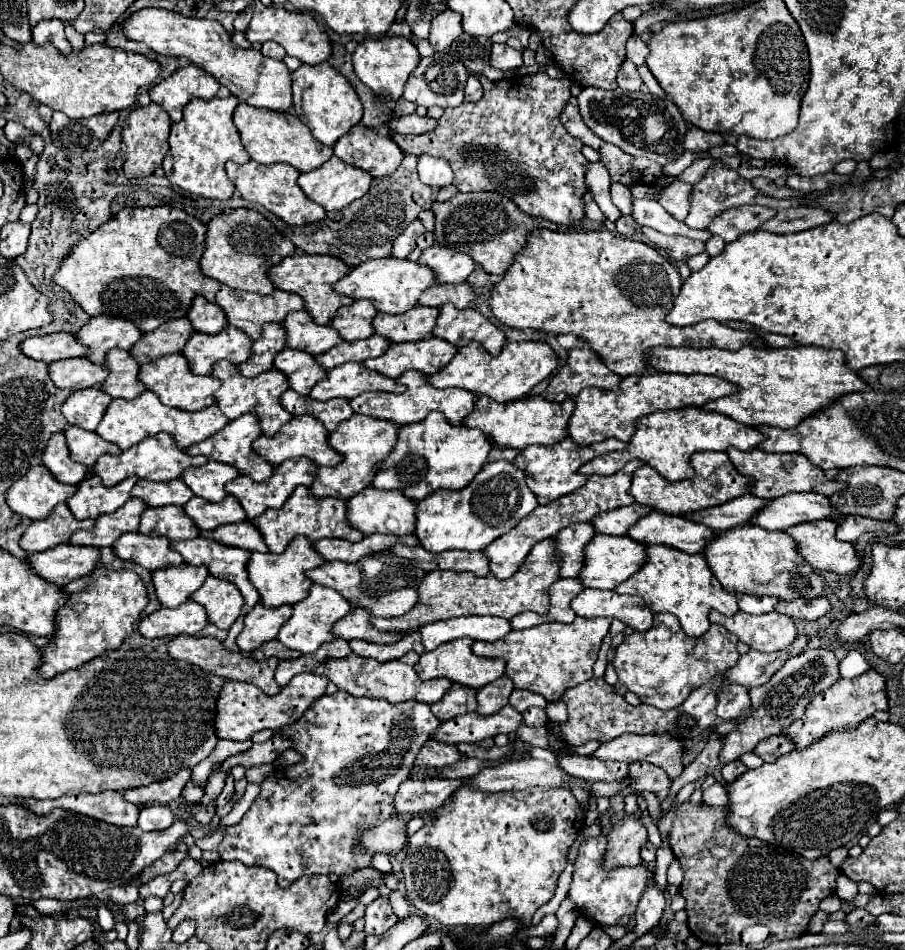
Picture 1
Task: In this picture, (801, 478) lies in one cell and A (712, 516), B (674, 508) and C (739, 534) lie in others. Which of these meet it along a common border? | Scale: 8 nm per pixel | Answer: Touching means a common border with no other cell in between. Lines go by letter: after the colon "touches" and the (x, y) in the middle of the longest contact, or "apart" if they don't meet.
A: touches (757, 496)
B: touches (739, 471)
C: apart

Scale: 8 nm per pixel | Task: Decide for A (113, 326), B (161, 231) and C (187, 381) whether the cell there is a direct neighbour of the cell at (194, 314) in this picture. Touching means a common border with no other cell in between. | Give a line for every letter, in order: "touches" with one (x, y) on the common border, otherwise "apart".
A: apart
B: touches (193, 298)
C: apart

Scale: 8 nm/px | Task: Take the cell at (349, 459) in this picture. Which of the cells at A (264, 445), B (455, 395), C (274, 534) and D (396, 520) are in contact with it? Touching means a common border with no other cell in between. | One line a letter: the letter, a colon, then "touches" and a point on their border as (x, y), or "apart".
A: touches (335, 450)
B: touches (377, 419)
C: touches (324, 497)
D: touches (358, 492)

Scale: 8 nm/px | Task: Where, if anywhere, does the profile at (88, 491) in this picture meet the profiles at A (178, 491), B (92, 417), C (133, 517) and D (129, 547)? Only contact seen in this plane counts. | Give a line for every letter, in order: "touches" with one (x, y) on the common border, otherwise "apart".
A: touches (133, 487)
B: apart
C: touches (114, 510)
D: apart

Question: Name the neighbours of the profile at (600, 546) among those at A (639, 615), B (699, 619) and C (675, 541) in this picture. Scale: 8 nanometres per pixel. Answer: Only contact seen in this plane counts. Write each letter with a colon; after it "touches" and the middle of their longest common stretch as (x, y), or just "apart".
A: touches (598, 588)
B: touches (635, 571)
C: touches (635, 540)

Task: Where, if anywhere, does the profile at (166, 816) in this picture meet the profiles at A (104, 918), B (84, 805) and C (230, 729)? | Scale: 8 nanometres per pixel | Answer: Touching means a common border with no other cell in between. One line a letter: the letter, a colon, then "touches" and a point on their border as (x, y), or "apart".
A: apart
B: touches (138, 815)
C: apart

